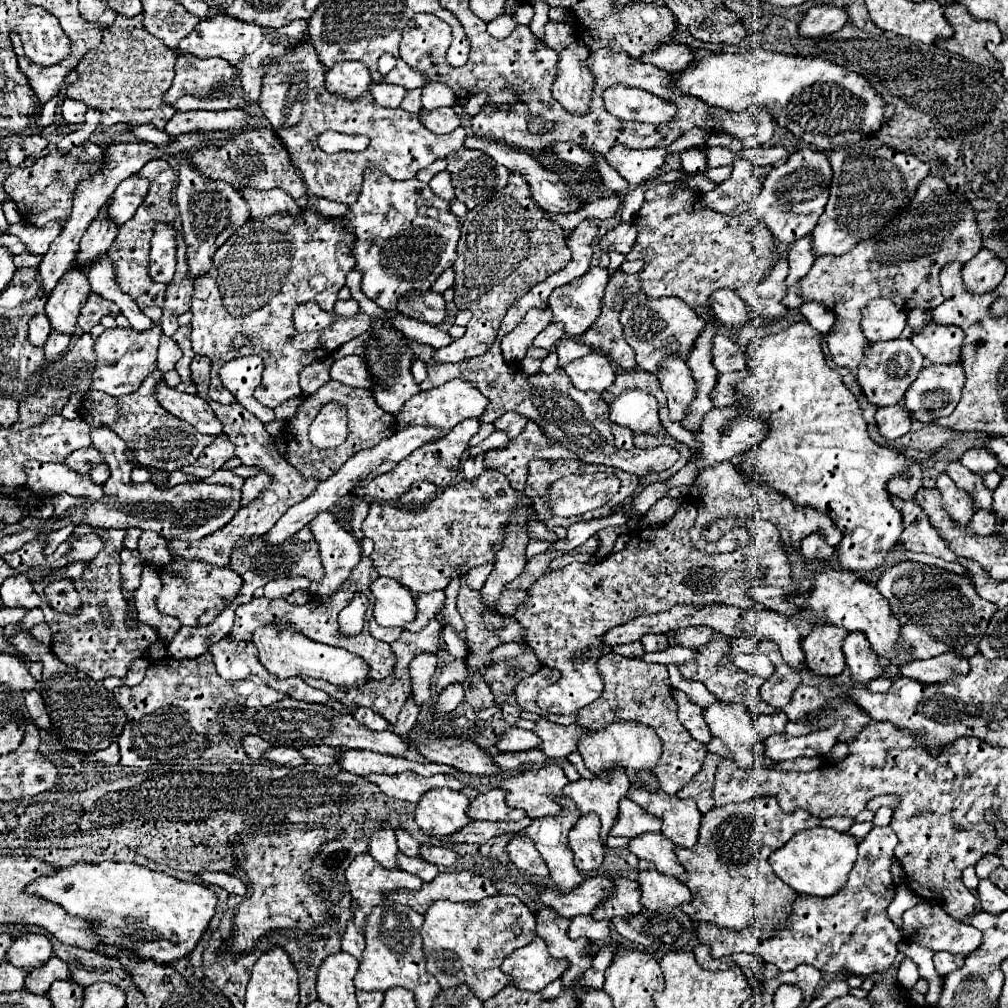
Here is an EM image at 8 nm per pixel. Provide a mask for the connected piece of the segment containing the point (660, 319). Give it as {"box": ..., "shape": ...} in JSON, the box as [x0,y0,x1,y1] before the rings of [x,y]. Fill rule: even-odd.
{"box":[619,291,705,373],"shape":[[[643,291],[633,293],[625,299],[619,321],[623,325],[625,341],[635,351],[637,367],[643,371],[651,371],[651,373],[657,371],[661,357],[669,353],[679,353],[683,359],[687,359],[689,349],[693,347],[695,339],[699,337],[701,329],[705,327],[705,321],[701,321],[701,317],[697,317],[697,313],[685,301],[677,297],[651,299]]]}

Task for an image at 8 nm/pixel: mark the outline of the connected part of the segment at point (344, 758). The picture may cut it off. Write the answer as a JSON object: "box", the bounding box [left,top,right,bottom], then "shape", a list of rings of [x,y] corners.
{"box":[335,751,453,777],"shape":[[[341,751],[339,755],[335,755],[335,759],[343,771],[353,775],[369,775],[369,773],[397,775],[403,771],[413,771],[417,775],[431,777],[437,773],[453,773],[449,765],[417,763],[417,761],[407,761],[403,757],[375,753],[375,751]]]}

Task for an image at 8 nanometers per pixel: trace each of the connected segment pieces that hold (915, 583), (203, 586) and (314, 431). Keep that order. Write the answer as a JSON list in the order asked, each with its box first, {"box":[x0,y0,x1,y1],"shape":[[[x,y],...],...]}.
[{"box":[877,561,997,659],"shape":[[[901,561],[891,569],[887,567],[879,575],[877,589],[889,601],[893,615],[901,623],[897,645],[915,659],[931,659],[945,651],[957,651],[963,657],[973,657],[981,637],[985,635],[989,619],[997,611],[993,603],[977,595],[969,577],[913,561]]]},{"box":[157,557,241,627],"shape":[[[173,557],[173,561],[163,565],[163,569],[157,569],[157,573],[163,585],[157,595],[157,609],[165,615],[177,617],[181,625],[191,627],[209,625],[209,621],[213,621],[213,617],[217,617],[217,613],[237,595],[237,589],[241,589],[241,577],[229,567],[215,567],[195,559]]]},{"box":[309,402,347,449],"shape":[[[336,402],[327,403],[309,427],[309,440],[319,449],[337,447],[347,437],[347,411]]]}]

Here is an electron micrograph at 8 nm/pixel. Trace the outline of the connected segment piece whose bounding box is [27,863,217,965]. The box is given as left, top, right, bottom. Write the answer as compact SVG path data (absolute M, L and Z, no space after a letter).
M99 863L99 865L73 865L57 869L49 877L41 877L27 887L27 893L41 895L57 905L61 905L69 915L85 917L85 919L99 919L101 933L109 937L109 941L121 941L121 945L133 945L141 957L153 957L153 961L171 963L181 957L187 957L201 935L207 931L209 921L215 915L217 895L201 883L187 883L179 881L167 873L145 869L137 863Z

